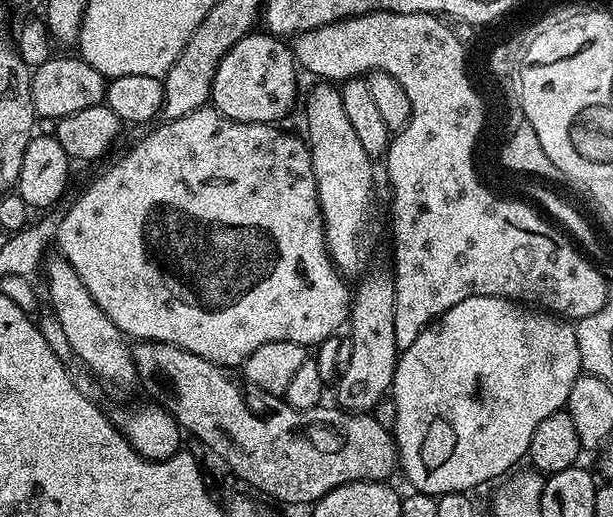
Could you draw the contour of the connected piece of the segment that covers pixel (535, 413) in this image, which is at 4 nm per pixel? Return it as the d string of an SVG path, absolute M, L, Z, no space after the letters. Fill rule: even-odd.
M467 297L467 301L459 301L459 305L447 309L428 327L421 330L419 337L415 337L415 345L400 352L397 360L391 388L391 400L395 405L395 423L391 430L393 440L397 443L397 462L400 474L405 474L405 479L410 483L413 491L424 491L425 494L434 497L446 495L452 491L469 493L472 492L473 483L475 486L481 487L484 483L491 482L492 479L500 480L506 474L505 467L514 466L513 468L516 468L518 466L516 463L528 456L531 436L535 434L535 429L539 429L543 420L551 417L551 413L562 410L568 404L571 385L575 385L577 376L580 374L582 374L582 370L579 341L572 322L511 299Z

